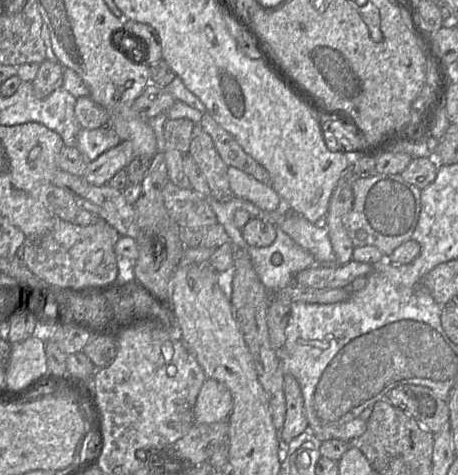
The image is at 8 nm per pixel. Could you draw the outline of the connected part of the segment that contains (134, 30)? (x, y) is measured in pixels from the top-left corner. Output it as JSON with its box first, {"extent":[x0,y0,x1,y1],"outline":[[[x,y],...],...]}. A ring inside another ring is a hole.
{"extent":[112,18,162,65],"outline":[[[125,18],[124,29],[117,31],[113,35],[112,40],[117,44],[117,39],[121,34],[129,34],[129,38],[133,37],[133,46],[137,49],[137,43],[139,44],[140,52],[143,52],[142,44],[138,38],[140,38],[147,52],[147,56],[143,56],[143,61],[147,65],[158,63],[162,60],[162,50],[160,42],[157,38],[155,31],[148,25],[140,23],[131,19]],[[137,41],[137,43],[136,43]]]}

